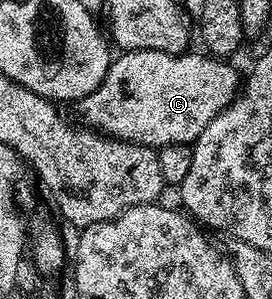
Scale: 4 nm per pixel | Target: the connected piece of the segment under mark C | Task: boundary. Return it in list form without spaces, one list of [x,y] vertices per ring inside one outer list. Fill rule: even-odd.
[[[125,51],[117,54],[108,64],[102,85],[98,85],[94,93],[78,100],[79,118],[101,135],[109,135],[111,139],[121,139],[127,143],[141,143],[153,149],[195,143],[212,118],[232,104],[242,86],[242,75],[228,64],[231,62],[223,58],[207,53],[192,54],[171,55],[161,51]]]

